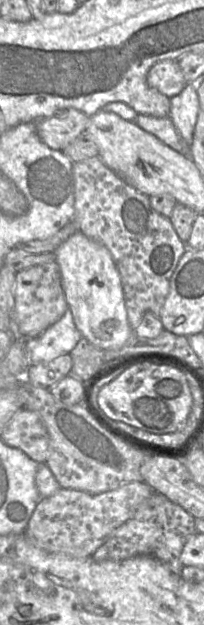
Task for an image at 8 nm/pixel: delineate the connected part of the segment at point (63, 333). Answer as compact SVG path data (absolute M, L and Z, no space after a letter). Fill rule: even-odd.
M68 309L64 315L55 324L50 326L40 336L36 338L36 343L52 343L50 348L57 348L56 350L48 353L48 355L59 356L59 350L64 349L66 354L70 354L75 348L77 342L81 339L78 338L78 333L74 330L72 325L72 332L69 332L71 322L74 325L74 318L70 309Z

